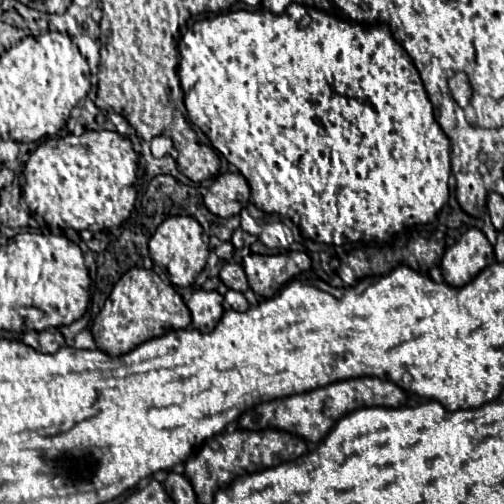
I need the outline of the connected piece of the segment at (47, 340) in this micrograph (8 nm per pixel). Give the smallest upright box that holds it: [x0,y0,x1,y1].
[40,329,64,353]

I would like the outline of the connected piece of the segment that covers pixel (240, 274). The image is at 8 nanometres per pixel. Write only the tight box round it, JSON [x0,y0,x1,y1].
[220,263,248,291]

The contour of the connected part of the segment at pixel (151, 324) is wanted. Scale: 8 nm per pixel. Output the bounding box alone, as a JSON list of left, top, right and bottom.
[92,267,192,355]

